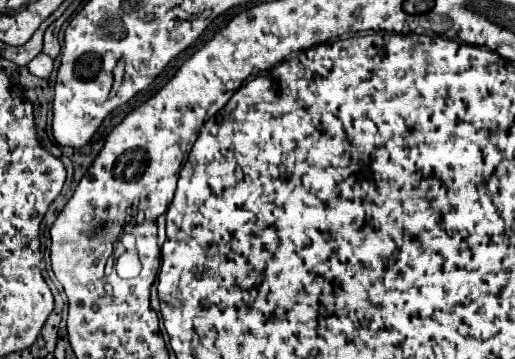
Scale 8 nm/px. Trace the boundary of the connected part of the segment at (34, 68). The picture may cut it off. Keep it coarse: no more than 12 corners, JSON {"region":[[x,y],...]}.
{"region":[[44,53],[28,63],[28,71],[48,79],[52,59]]}

